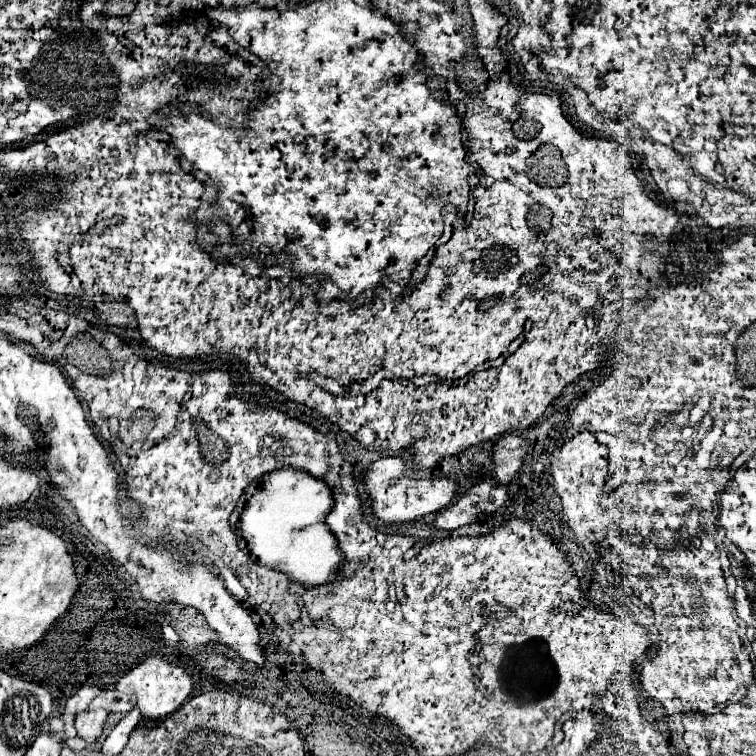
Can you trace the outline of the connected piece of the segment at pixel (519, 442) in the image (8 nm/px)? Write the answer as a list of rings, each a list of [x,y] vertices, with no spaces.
[[[508,434],[502,440],[498,440],[494,444],[494,456],[492,456],[496,464],[494,480],[500,484],[508,484],[510,480],[514,480],[520,472],[520,466],[530,446],[532,446],[530,440],[516,434]]]

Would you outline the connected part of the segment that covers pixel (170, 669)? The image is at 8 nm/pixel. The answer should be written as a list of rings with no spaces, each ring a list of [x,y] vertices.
[[[150,656],[144,662],[140,662],[136,668],[132,668],[128,674],[124,674],[116,682],[116,690],[120,692],[130,692],[138,698],[138,708],[142,710],[144,718],[164,718],[176,708],[184,704],[184,700],[192,692],[192,676],[186,672],[184,666],[166,662],[160,656]]]

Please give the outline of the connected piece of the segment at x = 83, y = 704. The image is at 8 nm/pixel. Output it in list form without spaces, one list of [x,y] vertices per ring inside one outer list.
[[[84,684],[84,686],[80,686],[80,688],[72,694],[72,698],[66,702],[66,708],[64,708],[64,714],[62,714],[62,718],[64,718],[64,738],[76,736],[74,716],[76,716],[76,712],[86,710],[88,704],[90,704],[90,700],[92,700],[98,692],[100,692],[100,686],[96,686],[96,684],[90,684],[90,686]]]

